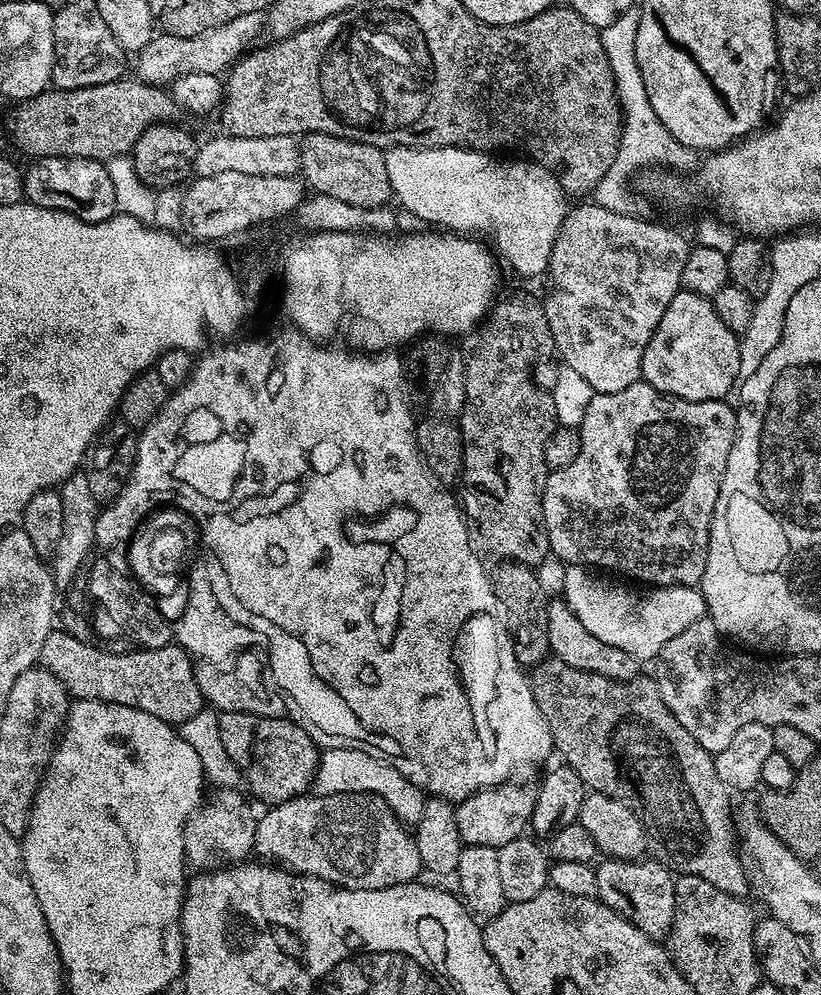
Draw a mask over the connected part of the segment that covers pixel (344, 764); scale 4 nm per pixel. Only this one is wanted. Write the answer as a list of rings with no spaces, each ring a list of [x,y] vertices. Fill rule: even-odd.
[[[325,748],[320,753],[316,777],[312,780],[311,791],[317,796],[363,792],[385,800],[387,809],[404,826],[415,826],[422,818],[426,793],[414,782],[410,782],[384,760],[374,758],[362,750],[353,748]]]

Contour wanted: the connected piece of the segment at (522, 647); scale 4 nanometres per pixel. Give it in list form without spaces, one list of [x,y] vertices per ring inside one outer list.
[[[515,561],[501,563],[492,581],[495,596],[502,606],[504,624],[515,644],[515,656],[521,667],[533,668],[547,659],[549,646],[549,630],[547,629],[548,597],[538,583],[535,569],[529,565],[517,564]]]

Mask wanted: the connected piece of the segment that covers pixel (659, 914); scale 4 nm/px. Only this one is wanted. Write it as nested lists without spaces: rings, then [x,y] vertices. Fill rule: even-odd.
[[[604,858],[595,865],[595,869],[598,899],[606,906],[610,906],[610,910],[638,926],[642,934],[646,934],[652,940],[663,941],[674,922],[676,876],[672,869],[655,858],[639,860]]]

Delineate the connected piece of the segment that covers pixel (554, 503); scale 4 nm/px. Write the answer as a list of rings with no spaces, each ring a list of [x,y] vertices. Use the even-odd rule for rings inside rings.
[[[637,382],[626,386],[626,390],[618,390],[618,394],[602,394],[597,392],[590,398],[590,406],[586,406],[586,415],[579,426],[580,449],[578,458],[570,462],[570,466],[549,471],[542,498],[544,525],[548,535],[548,546],[551,555],[563,560],[569,566],[579,566],[593,570],[603,570],[608,574],[619,574],[632,582],[644,586],[669,588],[670,586],[697,587],[706,574],[706,558],[710,542],[710,522],[714,518],[714,506],[718,502],[718,490],[722,478],[726,474],[726,462],[730,458],[730,450],[736,437],[737,409],[722,400],[687,400],[677,396],[667,396],[665,392],[654,390],[654,386]]]

